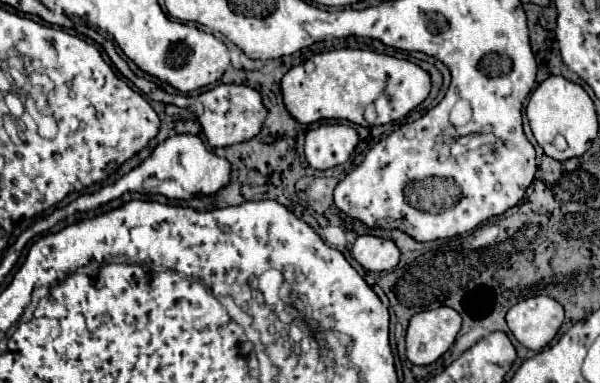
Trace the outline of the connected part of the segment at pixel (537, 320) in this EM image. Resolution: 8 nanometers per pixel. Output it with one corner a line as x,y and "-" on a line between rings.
538,295
516,303
506,313
508,327
512,335
528,349
540,351
558,333
564,323
564,309
558,301

